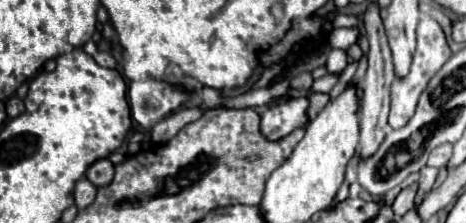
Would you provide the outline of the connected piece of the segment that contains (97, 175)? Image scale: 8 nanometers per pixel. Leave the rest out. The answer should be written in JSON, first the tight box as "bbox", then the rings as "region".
{"bbox":[87,159,113,187],"region":[[[99,159],[93,165],[89,165],[87,169],[87,179],[95,185],[95,187],[103,187],[109,185],[113,179],[113,163],[109,159]]]}

